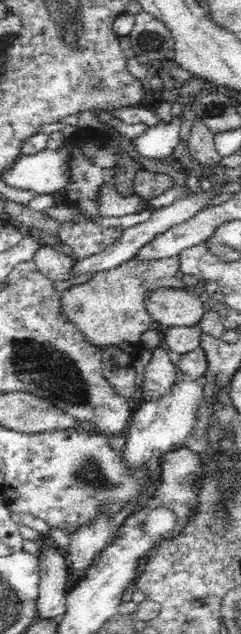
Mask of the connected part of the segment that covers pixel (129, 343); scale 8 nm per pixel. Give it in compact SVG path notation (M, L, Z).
M179 255L149 260L132 258L116 267L97 271L87 282L62 291L63 308L68 318L74 320L86 334L88 342L102 348L114 344L136 358L141 349L140 337L150 329L153 321L152 314L145 306L146 297L150 290L160 287L185 288L178 271Z

